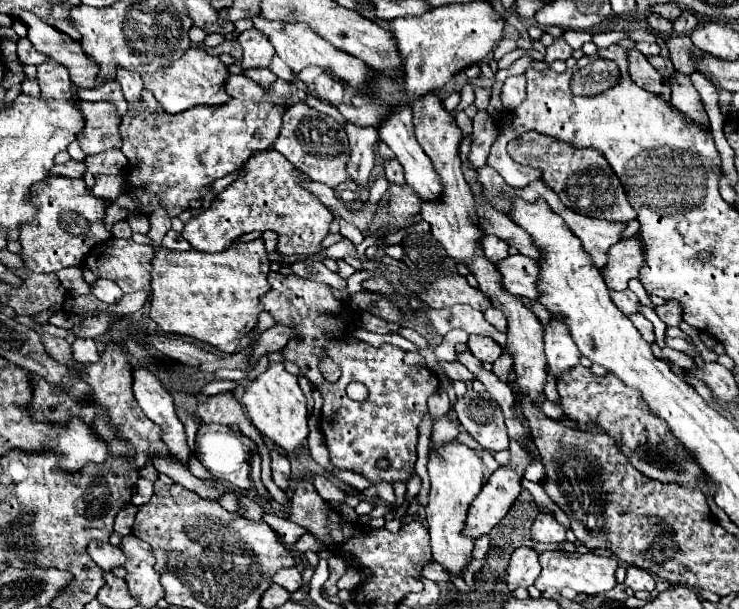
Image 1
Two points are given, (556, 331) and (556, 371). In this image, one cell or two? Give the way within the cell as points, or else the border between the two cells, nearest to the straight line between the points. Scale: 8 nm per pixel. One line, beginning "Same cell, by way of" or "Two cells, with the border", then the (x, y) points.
Same cell, by way of (561, 348), (552, 353)

